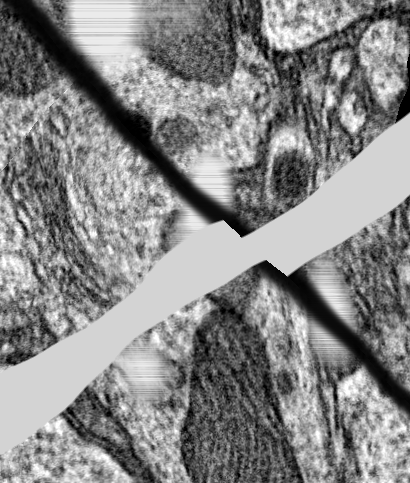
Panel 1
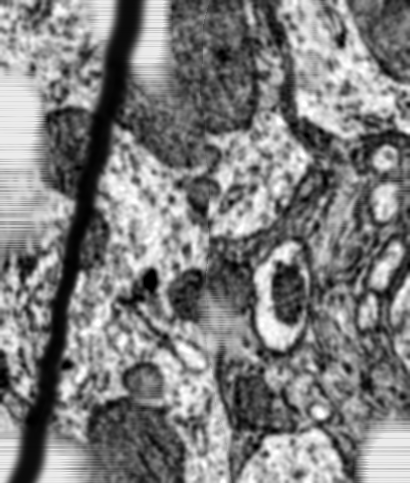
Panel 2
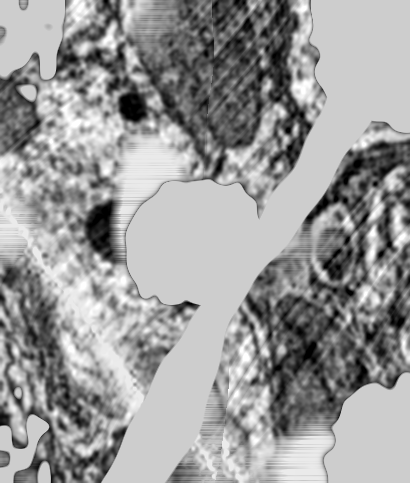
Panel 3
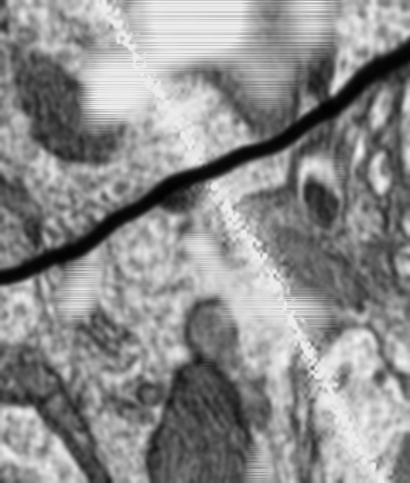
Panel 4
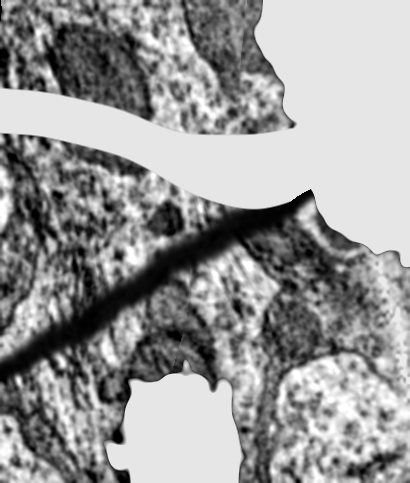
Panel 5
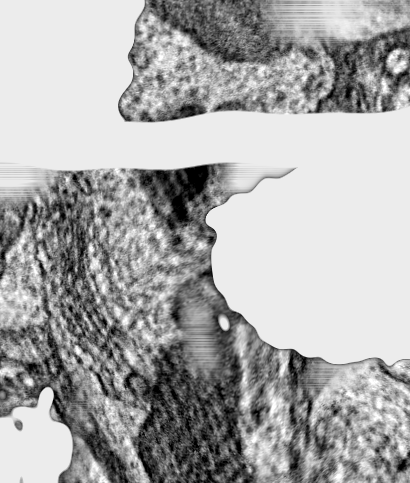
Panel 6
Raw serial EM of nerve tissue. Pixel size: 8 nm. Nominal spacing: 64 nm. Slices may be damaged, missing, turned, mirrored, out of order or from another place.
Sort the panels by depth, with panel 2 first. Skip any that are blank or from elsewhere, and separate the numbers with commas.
2, 5, 6, 1, 4, 3

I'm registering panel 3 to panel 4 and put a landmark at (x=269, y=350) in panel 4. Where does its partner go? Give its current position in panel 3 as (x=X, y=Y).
(x=249, y=396)

